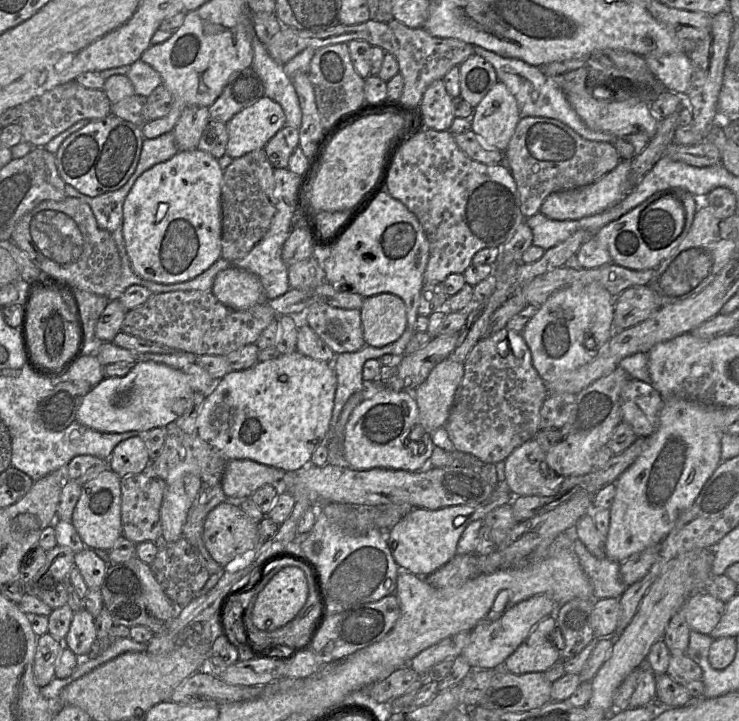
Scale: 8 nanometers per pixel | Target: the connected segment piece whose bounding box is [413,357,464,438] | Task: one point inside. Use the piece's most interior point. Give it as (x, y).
(435, 396)

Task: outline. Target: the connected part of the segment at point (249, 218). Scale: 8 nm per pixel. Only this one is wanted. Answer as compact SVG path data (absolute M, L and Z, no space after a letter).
M264 149L233 159L221 181L221 258L234 262L244 258L265 236L276 212L273 167Z

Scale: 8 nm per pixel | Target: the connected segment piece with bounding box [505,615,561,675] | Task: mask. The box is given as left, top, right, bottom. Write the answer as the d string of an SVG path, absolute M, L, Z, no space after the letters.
M553 615L540 620L532 629L527 639L505 661L505 669L516 675L532 672L545 673L550 667L561 660L560 650L551 641L551 634L557 627L557 620Z

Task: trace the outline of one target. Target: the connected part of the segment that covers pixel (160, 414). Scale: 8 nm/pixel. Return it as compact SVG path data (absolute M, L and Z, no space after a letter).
M137 361L125 376L105 377L99 384L92 387L81 401L76 413L76 421L99 432L122 433L136 431L139 434L146 434L153 428L166 427L170 423L175 423L178 415L172 410L174 401L192 398L194 394L189 378L181 369L154 361Z

